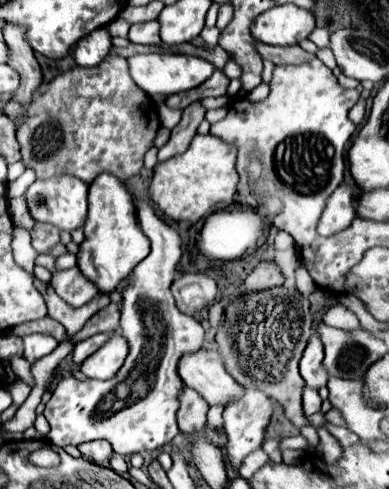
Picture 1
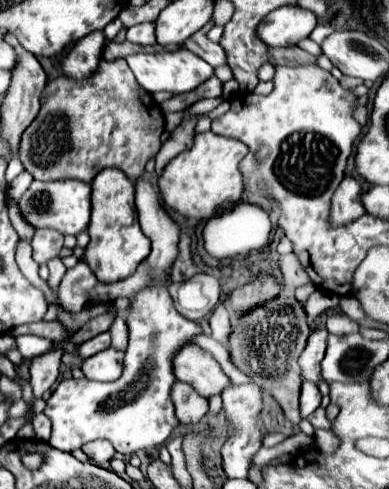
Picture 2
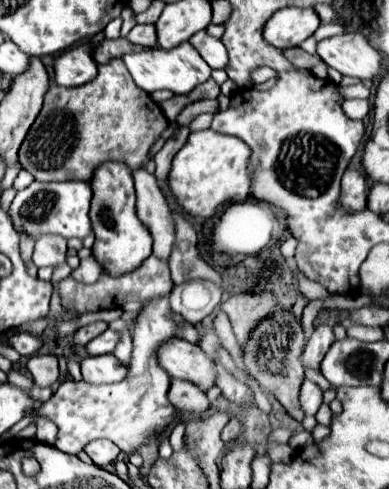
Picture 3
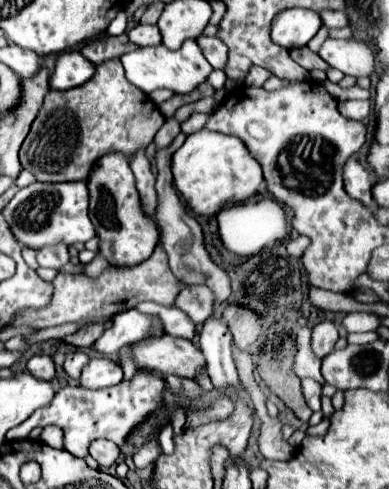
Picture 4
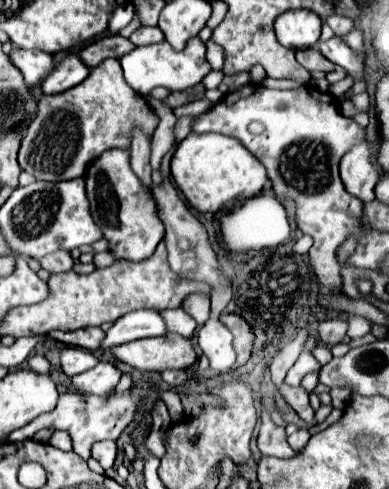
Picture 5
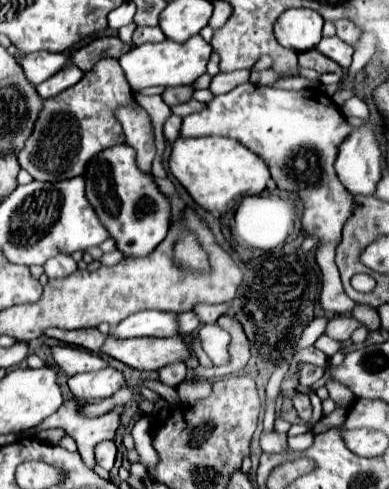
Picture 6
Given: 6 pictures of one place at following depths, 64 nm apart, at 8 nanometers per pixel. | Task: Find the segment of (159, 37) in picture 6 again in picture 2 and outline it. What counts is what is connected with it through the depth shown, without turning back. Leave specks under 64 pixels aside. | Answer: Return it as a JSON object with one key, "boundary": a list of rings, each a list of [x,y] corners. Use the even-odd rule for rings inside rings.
{"boundary":[[[136,24],[132,28],[128,28],[126,40],[132,44],[156,44],[156,36],[154,36],[154,24]]]}

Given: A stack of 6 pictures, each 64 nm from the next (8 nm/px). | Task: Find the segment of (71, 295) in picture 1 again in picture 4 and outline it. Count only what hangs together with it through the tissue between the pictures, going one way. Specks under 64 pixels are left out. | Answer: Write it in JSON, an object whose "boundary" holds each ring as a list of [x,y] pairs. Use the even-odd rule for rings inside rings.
{"boundary":[[[96,254],[94,260],[86,266],[86,272],[84,272],[84,274],[88,274],[88,276],[98,276],[106,266],[108,266],[108,260],[106,260],[102,254]]]}

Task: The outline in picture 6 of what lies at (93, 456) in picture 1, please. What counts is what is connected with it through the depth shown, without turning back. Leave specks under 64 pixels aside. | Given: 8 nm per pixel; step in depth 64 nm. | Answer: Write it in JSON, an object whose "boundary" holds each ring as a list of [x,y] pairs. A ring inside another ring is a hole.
{"boundary":[[[114,440],[100,442],[96,446],[96,464],[106,468],[106,470],[112,470],[114,460],[116,460],[116,444],[114,444]]]}

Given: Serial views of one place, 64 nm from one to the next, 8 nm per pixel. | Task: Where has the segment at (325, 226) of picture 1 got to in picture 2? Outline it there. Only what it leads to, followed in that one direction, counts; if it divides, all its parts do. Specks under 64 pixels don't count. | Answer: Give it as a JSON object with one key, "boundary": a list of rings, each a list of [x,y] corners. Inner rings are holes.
{"boundary":[[[344,176],[340,182],[334,198],[332,198],[332,222],[334,224],[348,224],[362,214],[366,214],[362,206],[362,184],[354,176]]]}

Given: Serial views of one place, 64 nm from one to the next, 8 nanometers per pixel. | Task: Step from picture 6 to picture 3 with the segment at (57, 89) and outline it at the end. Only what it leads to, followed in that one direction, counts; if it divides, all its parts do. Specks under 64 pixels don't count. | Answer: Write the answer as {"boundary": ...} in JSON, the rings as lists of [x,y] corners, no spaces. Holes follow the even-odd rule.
{"boundary":[[[88,44],[70,48],[60,54],[54,62],[54,70],[54,82],[58,86],[82,86],[92,80],[98,72],[98,68],[94,70],[92,56],[88,56]]]}

